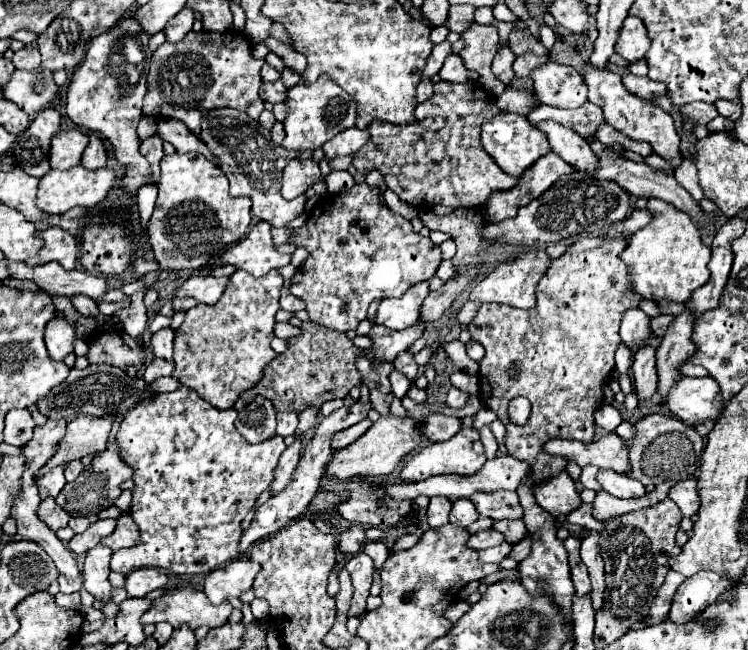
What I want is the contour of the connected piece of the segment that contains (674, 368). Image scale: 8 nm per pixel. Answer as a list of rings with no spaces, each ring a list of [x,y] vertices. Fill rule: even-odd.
[[[684,308],[684,312],[672,320],[662,338],[662,344],[656,352],[658,392],[662,398],[668,394],[668,390],[674,386],[674,380],[680,376],[678,366],[686,364],[686,360],[694,354],[694,344],[690,342],[692,328],[694,318],[690,318],[690,310]]]

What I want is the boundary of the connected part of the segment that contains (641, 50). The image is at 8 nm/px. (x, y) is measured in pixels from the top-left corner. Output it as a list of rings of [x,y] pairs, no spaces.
[[[626,16],[620,26],[616,54],[626,58],[628,62],[636,62],[644,58],[648,48],[650,48],[650,38],[646,34],[644,22],[636,16]]]

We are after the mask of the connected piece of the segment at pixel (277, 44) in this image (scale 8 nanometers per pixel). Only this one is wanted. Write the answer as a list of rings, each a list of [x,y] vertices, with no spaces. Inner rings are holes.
[[[272,37],[266,38],[264,42],[271,51],[284,60],[285,67],[290,67],[300,74],[306,69],[307,60],[304,55]]]

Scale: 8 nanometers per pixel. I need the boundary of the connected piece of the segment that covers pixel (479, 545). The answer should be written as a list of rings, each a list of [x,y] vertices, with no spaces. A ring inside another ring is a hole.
[[[488,528],[488,530],[480,530],[480,532],[472,534],[472,536],[468,538],[468,544],[466,544],[466,546],[470,546],[472,550],[482,550],[482,548],[496,546],[496,544],[500,544],[500,542],[504,542],[504,536],[502,536],[498,530]]]

